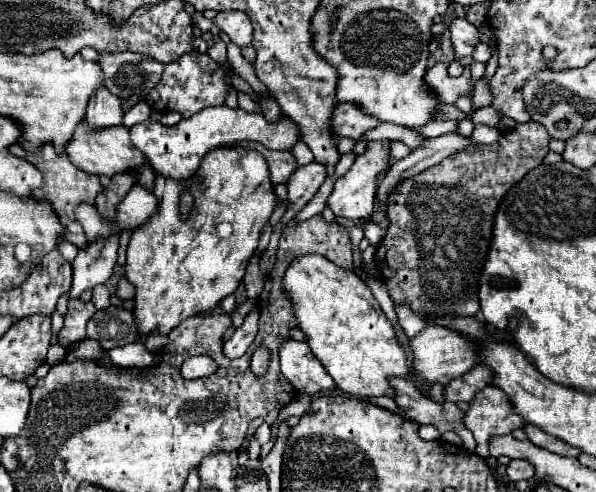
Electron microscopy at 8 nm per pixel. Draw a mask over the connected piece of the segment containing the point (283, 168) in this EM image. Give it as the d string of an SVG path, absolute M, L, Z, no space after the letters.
M238 143L238 145L254 147L254 149L262 151L264 157L268 157L268 167L270 167L274 185L286 183L286 181L290 179L290 175L298 169L296 157L294 157L290 151L270 151L270 149L266 149L266 147L262 147L262 145L252 145L252 143Z

